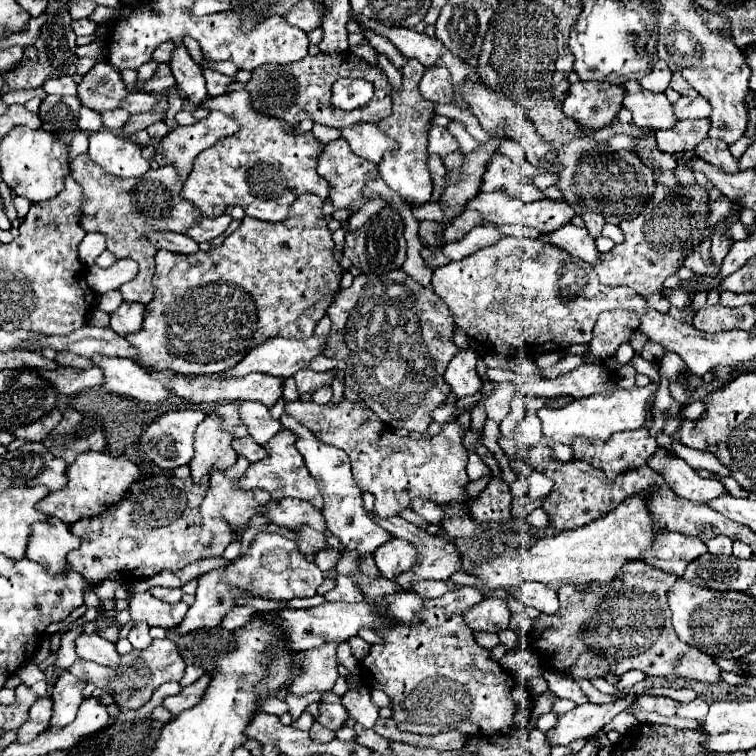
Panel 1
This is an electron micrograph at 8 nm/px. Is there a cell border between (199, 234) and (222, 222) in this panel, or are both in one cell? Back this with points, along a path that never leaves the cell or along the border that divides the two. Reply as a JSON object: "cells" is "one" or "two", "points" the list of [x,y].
{"cells":"one","points":[[211,234]]}

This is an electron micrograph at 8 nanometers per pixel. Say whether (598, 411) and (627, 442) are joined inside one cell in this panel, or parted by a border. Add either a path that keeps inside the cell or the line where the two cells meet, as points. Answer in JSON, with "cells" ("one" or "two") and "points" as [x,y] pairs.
{"cells":"two","points":[[570,445],[578,437],[584,437],[588,441],[592,439],[609,439],[614,433],[638,430],[645,425]]}

